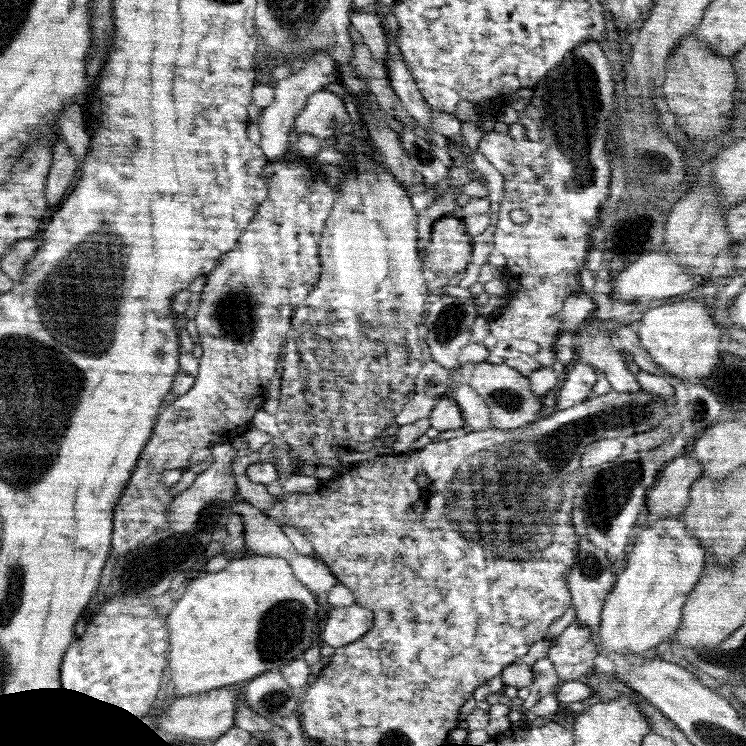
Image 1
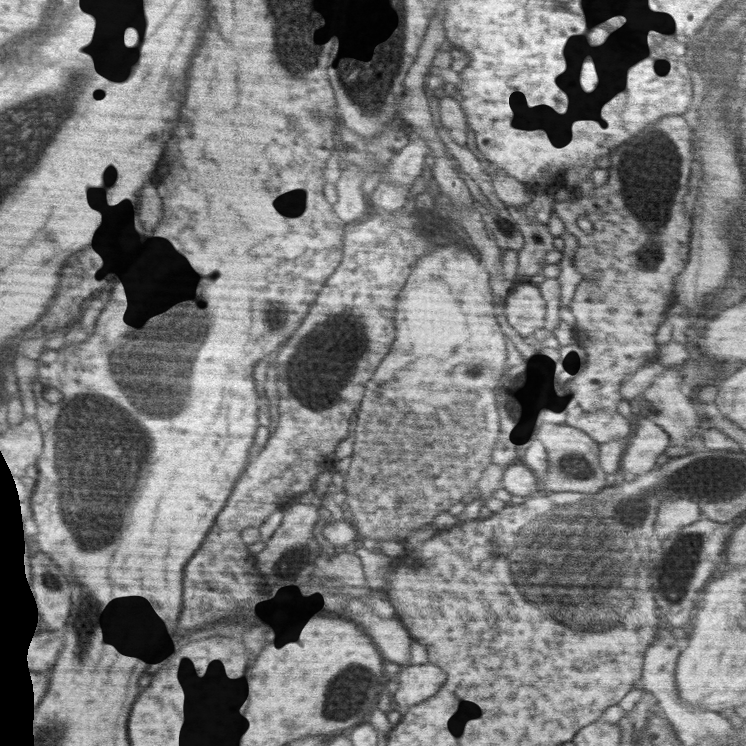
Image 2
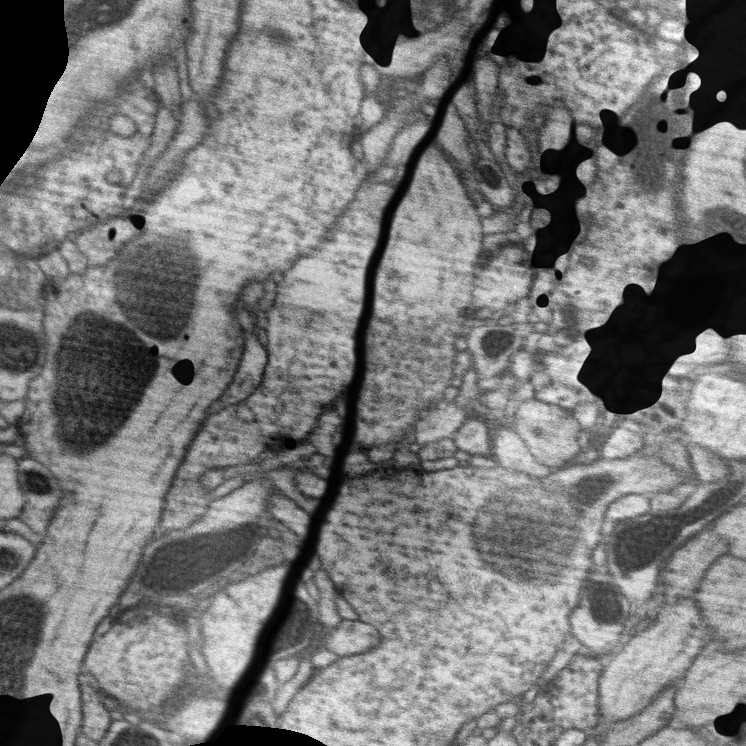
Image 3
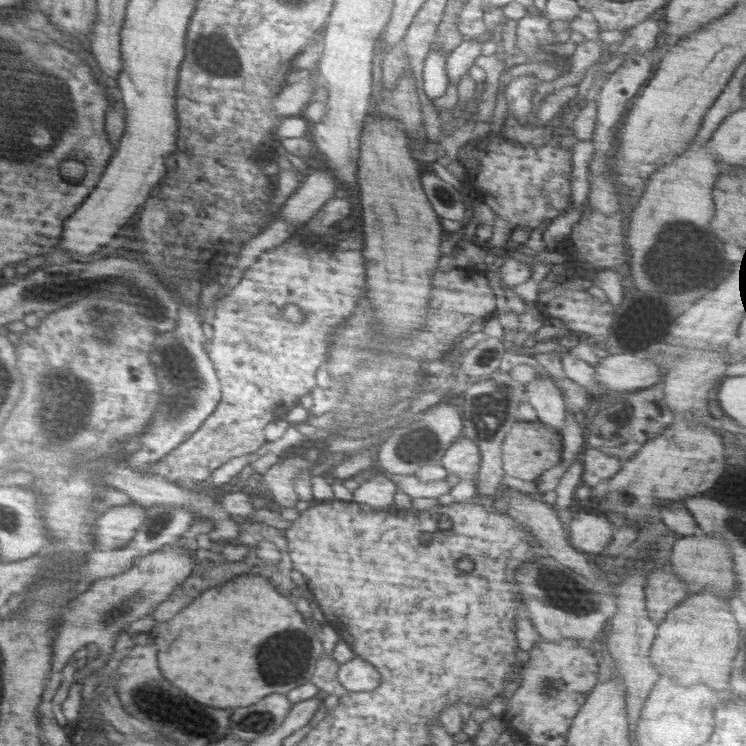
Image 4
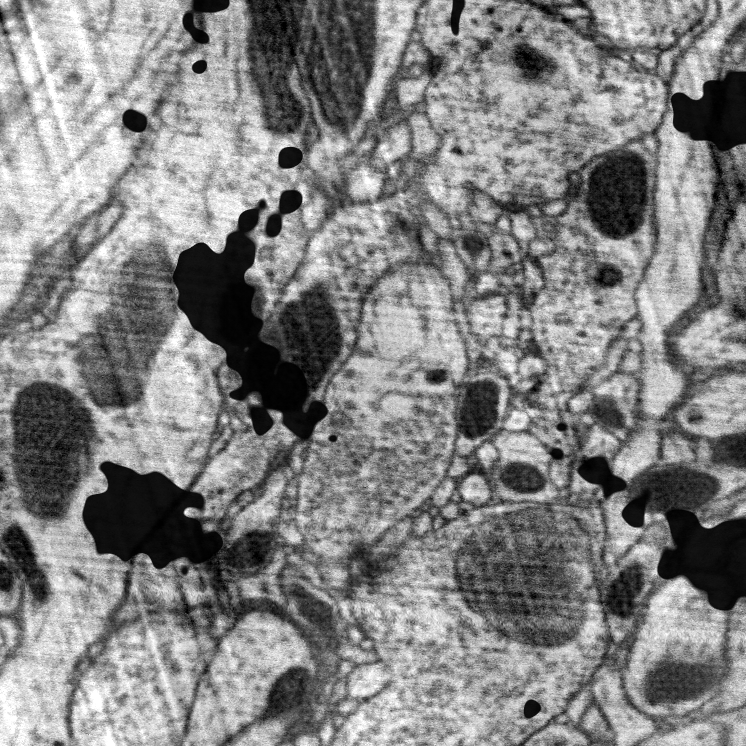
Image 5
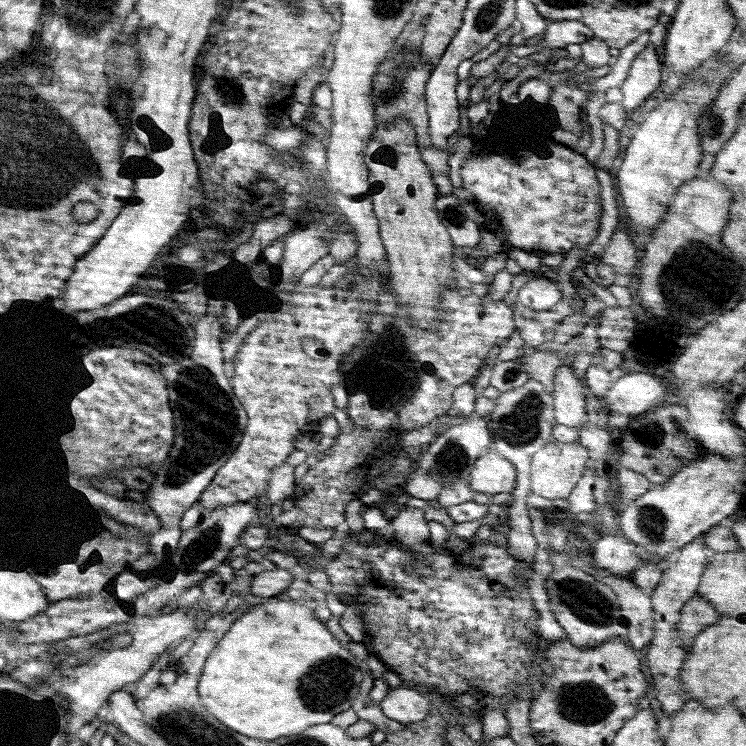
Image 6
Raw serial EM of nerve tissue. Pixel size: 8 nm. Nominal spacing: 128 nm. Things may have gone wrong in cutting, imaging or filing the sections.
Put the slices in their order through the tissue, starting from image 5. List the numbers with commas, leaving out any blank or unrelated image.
5, 2, 1, 3, 4, 6

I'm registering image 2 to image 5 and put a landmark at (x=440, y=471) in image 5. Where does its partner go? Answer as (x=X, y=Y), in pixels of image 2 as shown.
(x=483, y=465)

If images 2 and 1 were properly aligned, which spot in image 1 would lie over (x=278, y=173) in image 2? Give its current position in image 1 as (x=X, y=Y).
(x=200, y=111)

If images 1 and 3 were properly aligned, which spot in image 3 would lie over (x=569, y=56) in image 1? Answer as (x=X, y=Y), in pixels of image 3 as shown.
(x=649, y=103)

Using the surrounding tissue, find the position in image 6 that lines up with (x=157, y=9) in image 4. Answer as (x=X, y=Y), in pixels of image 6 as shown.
(x=161, y=46)

